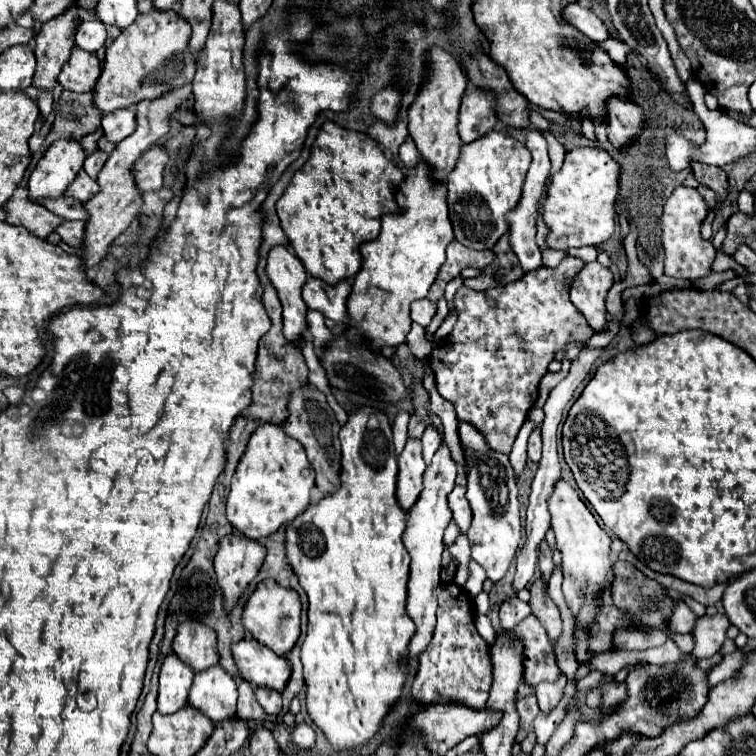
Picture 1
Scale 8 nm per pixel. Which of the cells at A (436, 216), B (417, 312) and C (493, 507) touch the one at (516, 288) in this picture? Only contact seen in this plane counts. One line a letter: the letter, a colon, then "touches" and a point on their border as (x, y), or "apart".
A: apart
B: apart
C: touches (485, 437)

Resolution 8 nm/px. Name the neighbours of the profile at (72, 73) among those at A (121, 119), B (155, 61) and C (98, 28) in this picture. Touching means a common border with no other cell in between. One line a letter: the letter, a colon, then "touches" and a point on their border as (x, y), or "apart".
A: apart
B: touches (98, 78)
C: touches (84, 49)

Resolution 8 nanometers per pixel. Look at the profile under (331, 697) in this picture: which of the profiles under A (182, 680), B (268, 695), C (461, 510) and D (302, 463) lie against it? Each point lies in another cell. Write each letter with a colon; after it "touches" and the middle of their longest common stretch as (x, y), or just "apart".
A: apart
B: apart
C: apart
D: touches (297, 516)

